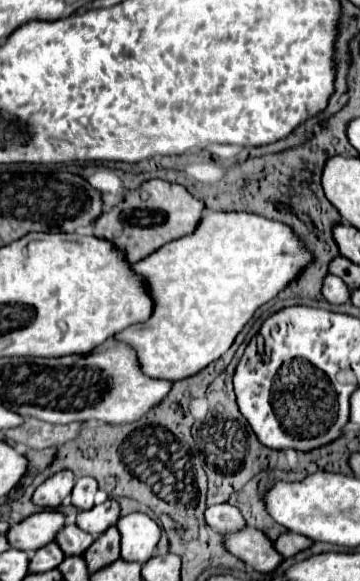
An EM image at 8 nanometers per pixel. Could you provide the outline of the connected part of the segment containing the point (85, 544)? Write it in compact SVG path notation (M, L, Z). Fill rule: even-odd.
M68 523L68 527L64 527L64 531L60 531L60 535L56 537L56 543L60 545L60 549L64 549L64 553L68 557L74 555L84 555L84 551L94 543L94 537L80 531L74 523Z

